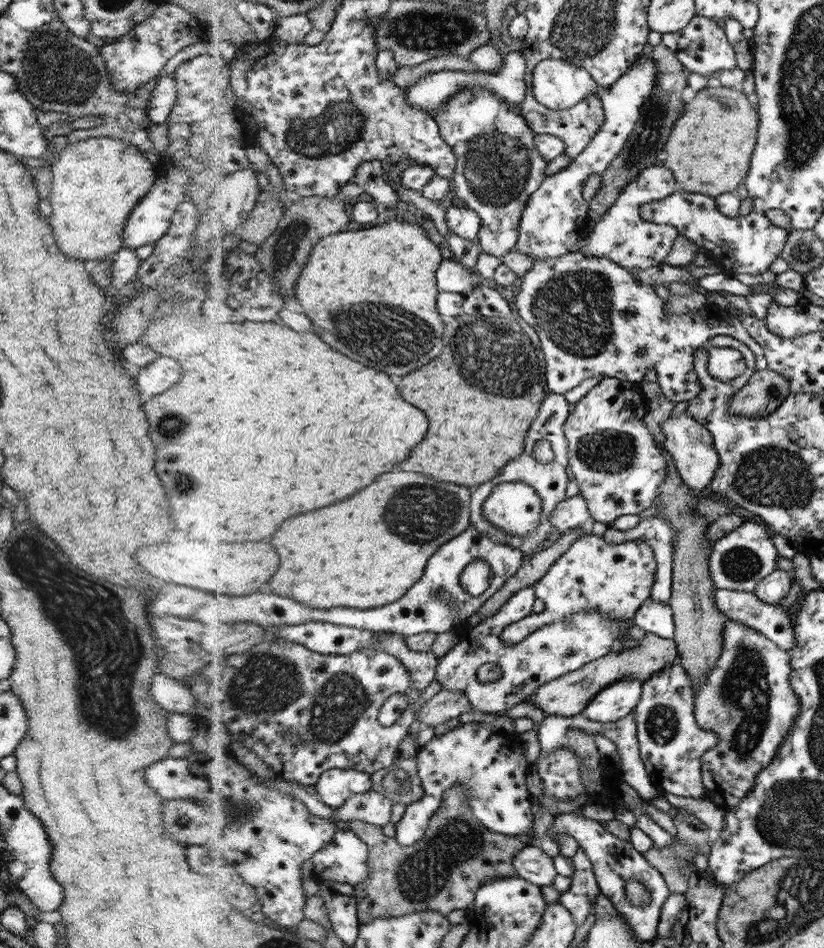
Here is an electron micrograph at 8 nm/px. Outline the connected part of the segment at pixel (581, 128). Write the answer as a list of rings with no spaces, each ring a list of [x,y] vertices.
[[[528,86],[526,91],[526,98],[521,102],[522,113],[525,119],[528,119],[528,124],[531,124],[533,131],[537,134],[552,135],[561,138],[565,144],[564,153],[568,154],[570,158],[575,159],[595,138],[599,132],[599,128],[604,124],[606,119],[605,108],[603,107],[602,98],[596,94],[589,94],[584,100],[581,100],[574,107],[566,110],[552,110],[542,106],[533,95],[533,91]]]

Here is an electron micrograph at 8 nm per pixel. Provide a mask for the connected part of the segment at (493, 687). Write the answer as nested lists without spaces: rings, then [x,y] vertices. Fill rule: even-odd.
[[[519,590],[494,616],[470,627],[470,630],[460,637],[458,648],[452,649],[440,659],[437,680],[442,684],[442,688],[462,690],[470,704],[479,711],[487,714],[502,712],[516,704],[529,702],[531,695],[544,683],[579,670],[585,664],[612,652],[616,638],[625,627],[625,622],[617,622],[597,610],[585,610],[541,626],[516,645],[507,645],[500,639],[506,626],[524,619],[532,610],[533,598],[529,596],[529,592]],[[486,662],[499,664],[502,676],[492,682],[482,683],[476,678],[476,672]]]

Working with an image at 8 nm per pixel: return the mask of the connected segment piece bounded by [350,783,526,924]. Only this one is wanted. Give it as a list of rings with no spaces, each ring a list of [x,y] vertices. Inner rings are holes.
[[[456,783],[445,794],[432,832],[412,846],[403,846],[397,837],[386,836],[381,826],[368,821],[353,820],[350,827],[371,848],[371,878],[357,886],[361,924],[374,917],[399,918],[424,911],[449,915],[454,910],[468,910],[475,902],[475,892],[489,880],[517,876],[513,858],[526,845],[518,836],[501,835],[485,827],[469,807],[464,783]]]

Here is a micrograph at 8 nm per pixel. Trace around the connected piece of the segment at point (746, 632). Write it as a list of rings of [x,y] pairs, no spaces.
[[[728,618],[725,625],[723,652],[715,668],[707,672],[707,678],[695,690],[695,719],[699,727],[716,734],[719,738],[719,743],[709,748],[702,756],[702,777],[706,788],[703,798],[710,800],[724,812],[738,807],[744,796],[754,790],[759,772],[778,755],[783,740],[787,738],[791,726],[799,715],[800,697],[791,687],[790,674],[789,651],[781,649],[764,633]]]

